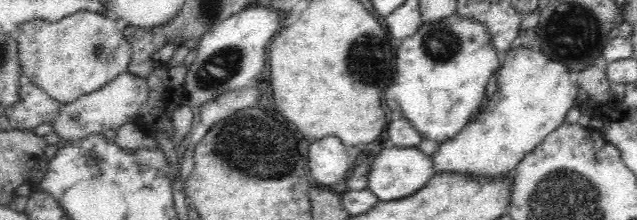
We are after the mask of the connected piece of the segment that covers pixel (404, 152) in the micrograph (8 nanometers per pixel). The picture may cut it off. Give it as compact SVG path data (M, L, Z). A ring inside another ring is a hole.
M385 148L366 174L367 189L381 202L396 201L421 190L435 176L433 160L417 148Z

